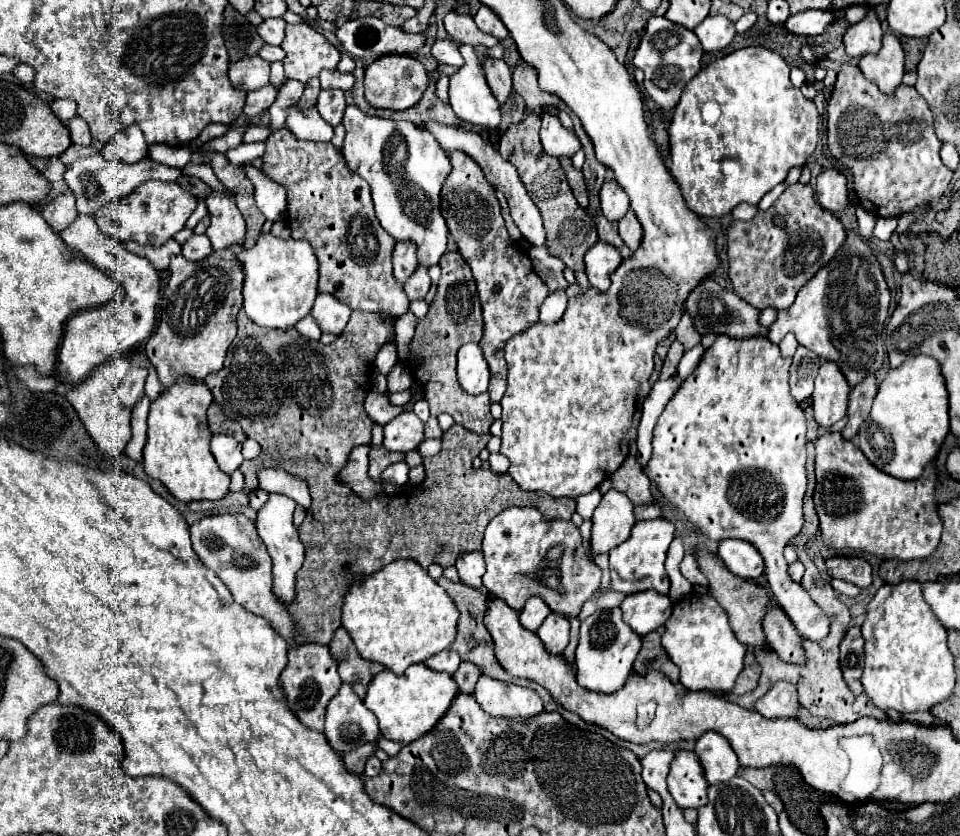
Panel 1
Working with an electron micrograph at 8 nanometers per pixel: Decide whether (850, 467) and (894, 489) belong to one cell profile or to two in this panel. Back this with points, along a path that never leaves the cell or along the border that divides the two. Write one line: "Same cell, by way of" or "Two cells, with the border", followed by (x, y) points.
Same cell, by way of (872, 475)

